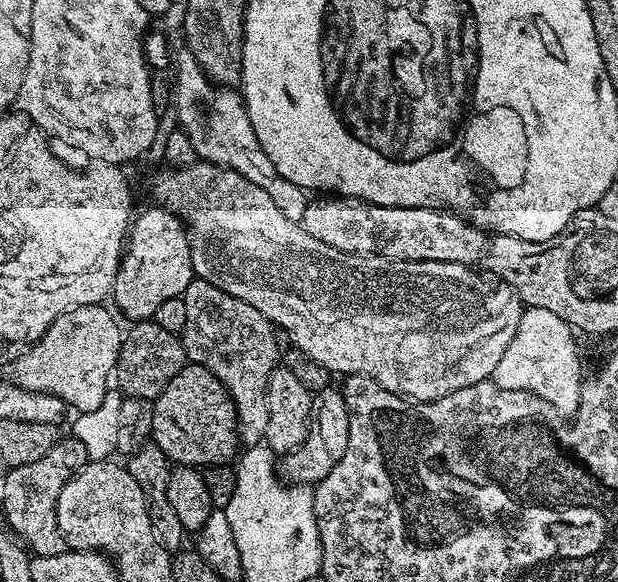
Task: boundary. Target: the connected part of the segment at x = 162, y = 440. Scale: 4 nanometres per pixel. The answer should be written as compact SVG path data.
M186 364L184 369L178 371L176 376L170 379L165 390L152 401L152 410L154 411L154 423L151 440L164 453L165 458L177 466L227 465L237 456L241 448L236 405L229 397L226 386L210 371L206 371L206 367Z

